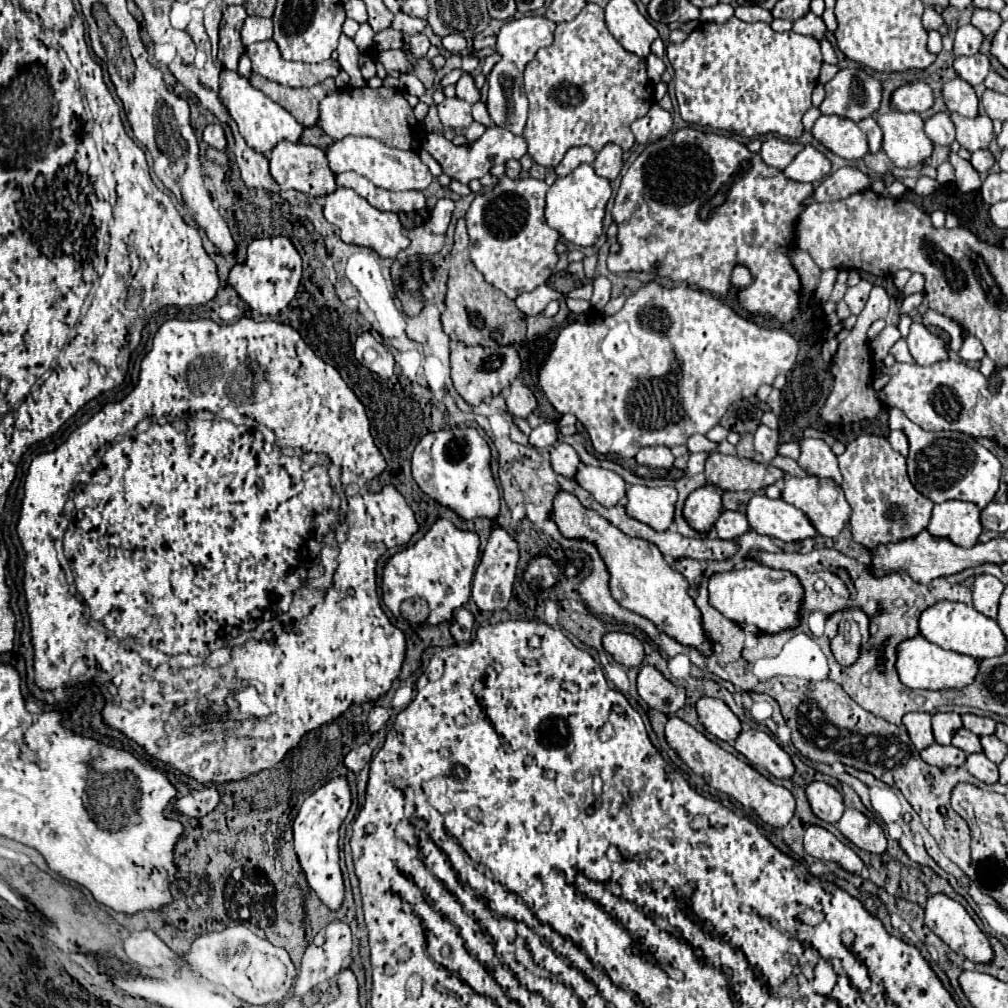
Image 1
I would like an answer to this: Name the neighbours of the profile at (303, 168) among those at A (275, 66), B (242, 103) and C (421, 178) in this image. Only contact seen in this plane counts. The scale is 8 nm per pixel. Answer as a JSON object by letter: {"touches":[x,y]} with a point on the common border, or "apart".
{"A":"apart","B":{"touches":[282,141]},"C":{"touches":[328,163]}}

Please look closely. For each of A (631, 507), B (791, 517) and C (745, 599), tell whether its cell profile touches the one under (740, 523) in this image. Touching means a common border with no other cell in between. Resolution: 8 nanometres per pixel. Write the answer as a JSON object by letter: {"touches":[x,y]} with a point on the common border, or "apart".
{"A":"apart","B":{"touches":[747,521]},"C":"apart"}

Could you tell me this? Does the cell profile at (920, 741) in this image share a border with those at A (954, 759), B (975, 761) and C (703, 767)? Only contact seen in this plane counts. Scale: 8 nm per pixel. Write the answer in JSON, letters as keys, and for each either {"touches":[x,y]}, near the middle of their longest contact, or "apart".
{"A":{"touches":[927,746]},"B":"apart","C":"apart"}

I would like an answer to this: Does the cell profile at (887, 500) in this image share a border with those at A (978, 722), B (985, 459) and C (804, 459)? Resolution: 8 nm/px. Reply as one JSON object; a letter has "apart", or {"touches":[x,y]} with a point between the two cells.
{"A":"apart","B":{"touches":[914,485]},"C":{"touches":[839,469]}}

